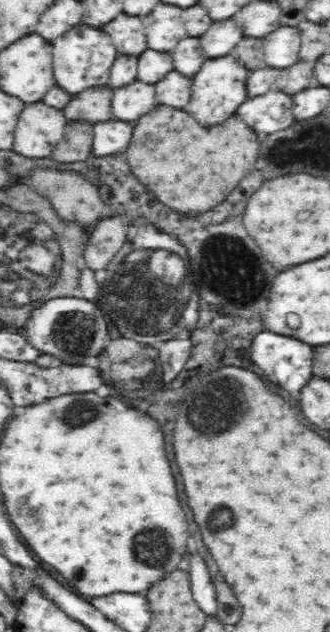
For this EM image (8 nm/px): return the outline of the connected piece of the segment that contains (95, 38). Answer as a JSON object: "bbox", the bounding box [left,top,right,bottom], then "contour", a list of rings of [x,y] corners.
{"bbox":[53,25,117,95],"contour":[[[75,25],[53,43],[53,73],[55,83],[71,95],[77,95],[89,87],[103,87],[109,83],[113,61],[117,59],[117,49],[111,37],[89,25]]]}

